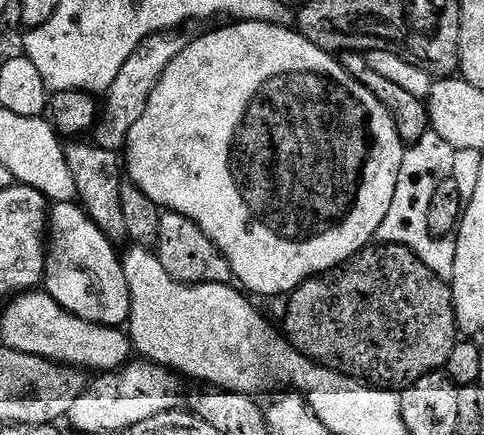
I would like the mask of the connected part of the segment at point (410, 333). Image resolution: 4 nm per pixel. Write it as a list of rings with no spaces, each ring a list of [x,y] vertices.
[[[395,243],[366,246],[364,250],[359,251],[355,256],[351,256],[343,264],[325,270],[322,274],[316,274],[313,278],[308,278],[302,286],[298,286],[292,294],[288,295],[287,302],[289,302],[289,307],[285,310],[283,334],[287,341],[293,345],[293,349],[298,350],[303,356],[307,356],[312,362],[326,366],[328,370],[334,370],[343,376],[354,378],[356,382],[363,382],[378,388],[392,388],[394,391],[400,392],[406,386],[415,384],[415,380],[419,380],[425,374],[444,371],[447,359],[451,357],[451,351],[454,350],[455,344],[459,340],[452,285],[437,276],[411,248]]]

